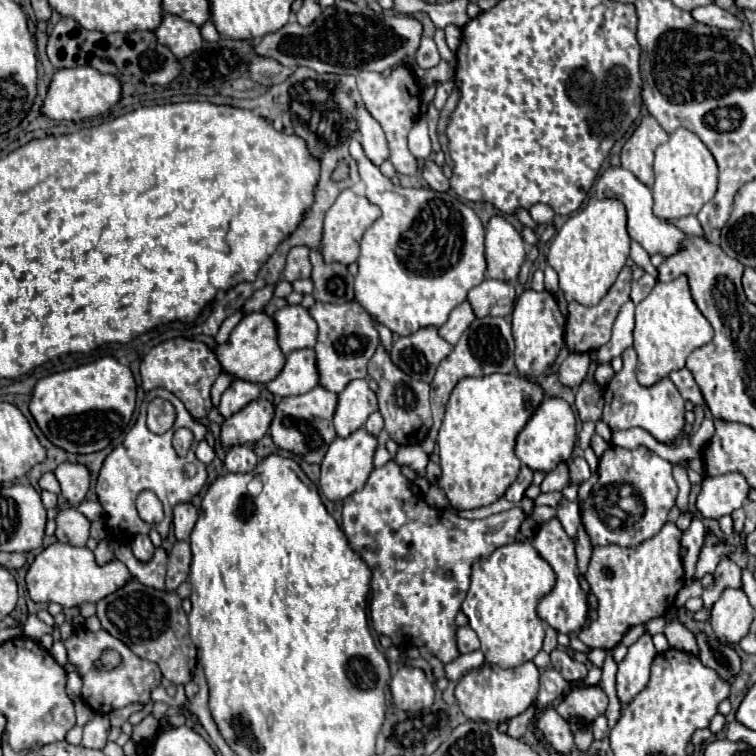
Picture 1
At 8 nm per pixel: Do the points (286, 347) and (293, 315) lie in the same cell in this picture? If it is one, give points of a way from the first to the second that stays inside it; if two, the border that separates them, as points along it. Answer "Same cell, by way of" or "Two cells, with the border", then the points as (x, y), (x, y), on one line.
Same cell, by way of (283, 331)

